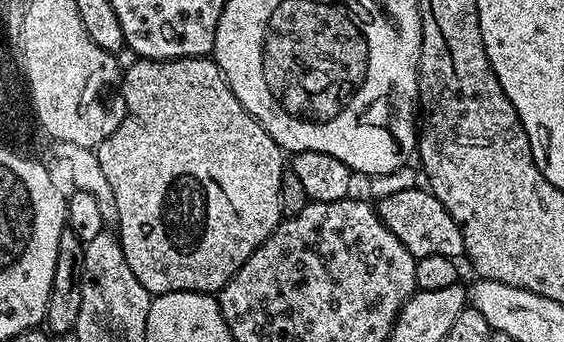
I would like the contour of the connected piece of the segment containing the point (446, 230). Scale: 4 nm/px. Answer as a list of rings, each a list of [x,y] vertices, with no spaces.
[[[428,189],[394,192],[392,196],[380,199],[375,209],[386,228],[399,236],[399,244],[403,244],[403,248],[407,248],[414,258],[447,256],[457,260],[464,255],[463,232],[459,232],[459,224],[451,220],[451,212],[447,212],[447,208],[443,208],[443,204],[439,204],[437,197],[429,193]]]

